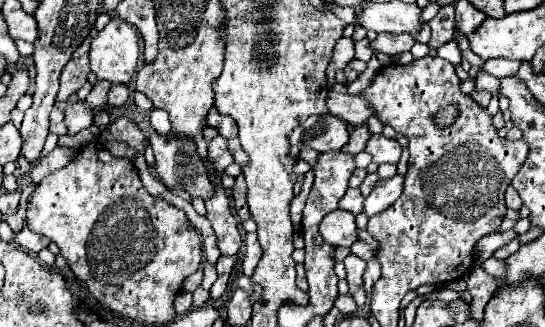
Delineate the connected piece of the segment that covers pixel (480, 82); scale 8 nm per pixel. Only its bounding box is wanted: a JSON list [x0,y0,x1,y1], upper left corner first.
[475,72,499,96]

